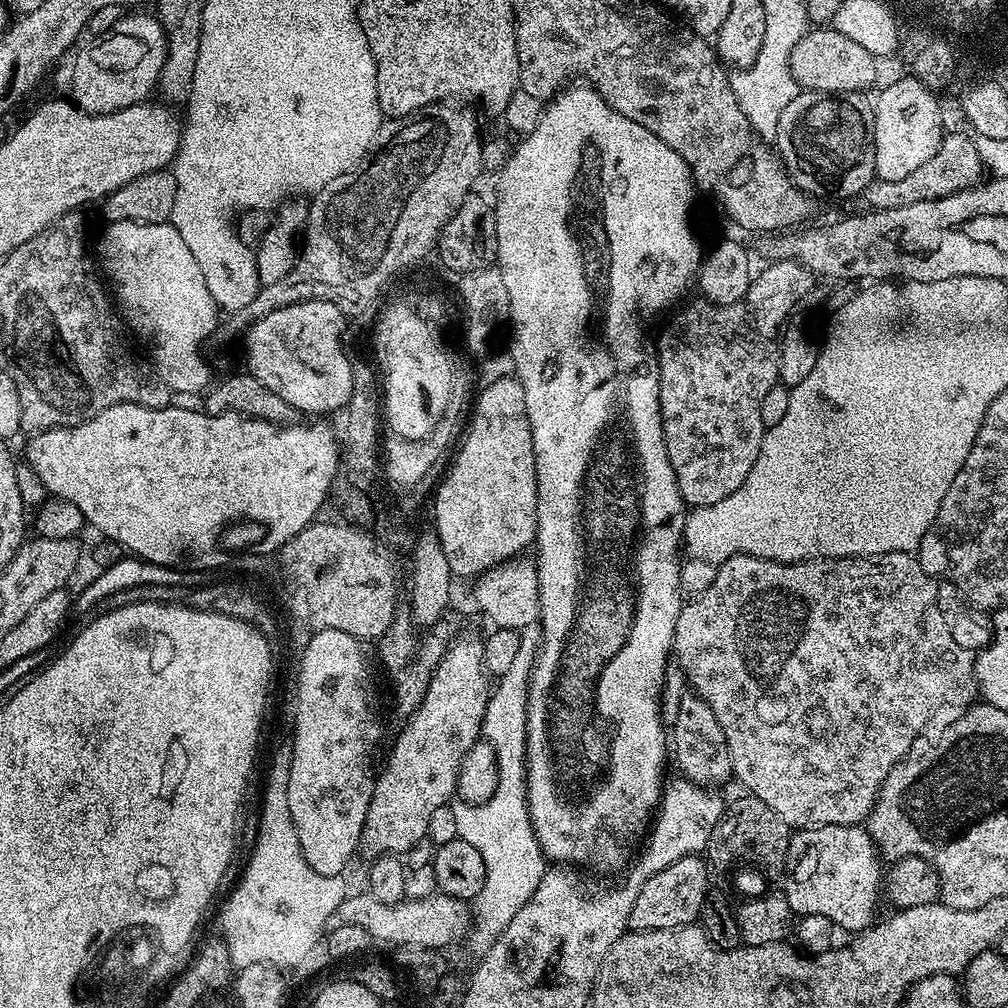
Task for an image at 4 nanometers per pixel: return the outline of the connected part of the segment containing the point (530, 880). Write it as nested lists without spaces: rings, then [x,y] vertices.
[[[536,624],[527,625],[520,632],[518,654],[510,670],[495,681],[488,697],[486,714],[484,715],[483,739],[493,747],[497,756],[498,782],[493,797],[482,805],[456,802],[451,805],[452,824],[456,827],[455,835],[461,840],[470,842],[478,854],[482,854],[482,862],[486,862],[486,886],[482,886],[482,894],[474,901],[474,928],[476,936],[483,942],[491,942],[499,936],[506,926],[510,926],[510,918],[530,902],[530,894],[538,890],[538,882],[542,882],[542,874],[546,870],[546,857],[538,838],[534,834],[534,826],[528,813],[528,759],[526,758],[526,718],[528,717],[528,684],[532,680],[532,667],[536,661],[536,653],[540,650],[540,629]]]

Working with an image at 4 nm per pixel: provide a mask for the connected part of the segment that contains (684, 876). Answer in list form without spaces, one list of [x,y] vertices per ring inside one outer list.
[[[687,856],[674,862],[674,866],[666,866],[666,870],[658,870],[658,874],[651,876],[642,890],[638,890],[634,910],[630,910],[629,929],[645,932],[651,928],[680,928],[683,924],[696,924],[710,891],[707,867],[709,865],[700,856]]]

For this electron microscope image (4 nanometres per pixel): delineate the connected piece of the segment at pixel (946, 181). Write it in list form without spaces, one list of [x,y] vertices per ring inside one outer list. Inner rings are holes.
[[[949,131],[938,146],[938,150],[934,150],[934,154],[926,162],[922,162],[918,170],[906,174],[906,178],[901,180],[873,179],[862,194],[862,200],[868,203],[869,209],[878,212],[894,210],[898,206],[910,206],[914,202],[937,200],[967,188],[974,188],[981,183],[982,176],[976,173],[976,168],[978,169],[977,151],[974,150],[972,136]]]

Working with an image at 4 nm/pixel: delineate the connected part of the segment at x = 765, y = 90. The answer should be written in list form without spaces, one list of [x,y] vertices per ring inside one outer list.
[[[774,28],[772,41],[768,44],[762,42],[762,50],[758,50],[758,58],[754,58],[752,66],[737,71],[731,77],[738,106],[742,106],[742,114],[746,114],[749,124],[752,125],[752,131],[757,137],[768,138],[775,133],[782,110],[786,110],[786,106],[790,106],[790,102],[796,97],[798,85],[788,65],[791,53],[792,42],[788,37],[788,29]]]

